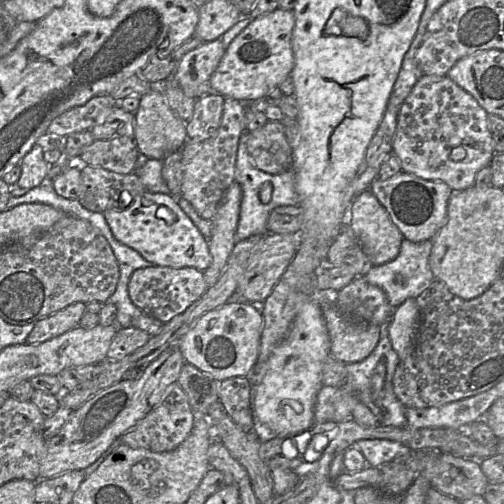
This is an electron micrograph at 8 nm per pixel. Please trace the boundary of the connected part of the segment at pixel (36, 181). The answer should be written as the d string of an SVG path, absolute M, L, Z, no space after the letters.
M44 142L36 143L20 162L21 174L15 187L31 190L47 181L51 169L44 160Z

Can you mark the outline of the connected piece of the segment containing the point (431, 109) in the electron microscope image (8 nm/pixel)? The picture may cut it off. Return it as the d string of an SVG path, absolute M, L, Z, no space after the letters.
M422 75L400 106L392 153L399 159L402 171L425 180L442 181L453 191L465 190L474 185L476 174L490 165L495 154L488 113L448 76Z

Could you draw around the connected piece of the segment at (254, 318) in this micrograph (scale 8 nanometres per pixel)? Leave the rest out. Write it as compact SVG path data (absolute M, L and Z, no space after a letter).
M232 298L222 306L202 316L179 340L178 347L185 363L210 374L215 380L249 377L259 355L264 319L253 304Z

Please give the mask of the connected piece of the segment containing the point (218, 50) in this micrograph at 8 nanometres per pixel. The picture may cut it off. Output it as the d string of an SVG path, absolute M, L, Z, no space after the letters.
M218 39L202 43L181 58L173 77L186 96L198 99L207 93L215 93L211 91L210 78L225 51Z

